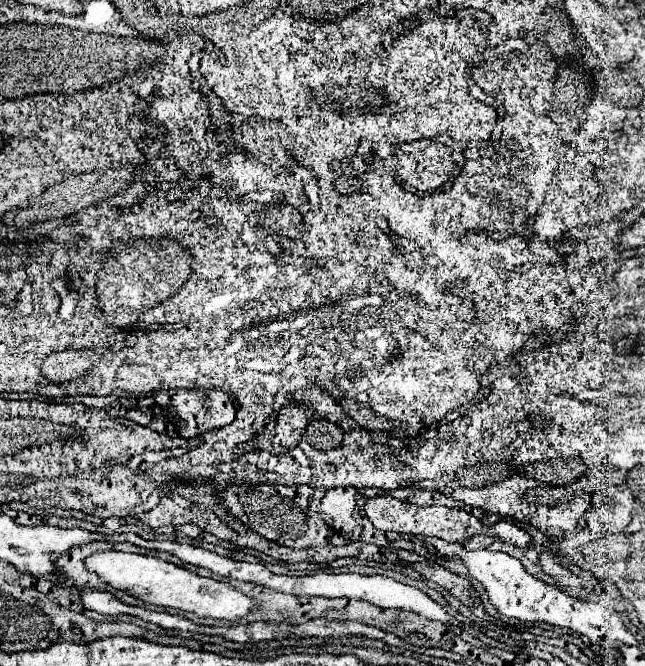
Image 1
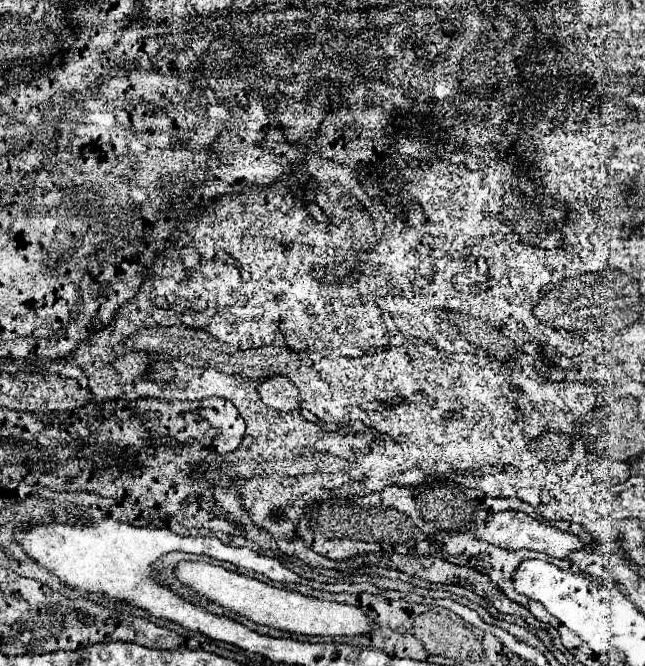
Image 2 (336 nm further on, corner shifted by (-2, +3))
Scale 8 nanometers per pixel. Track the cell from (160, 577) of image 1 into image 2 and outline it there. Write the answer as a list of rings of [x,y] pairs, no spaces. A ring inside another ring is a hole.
[[[180,562],[176,570],[176,578],[196,590],[198,594],[206,596],[208,600],[234,610],[256,624],[266,624],[278,630],[304,634],[304,636],[360,636],[370,634],[376,628],[376,622],[366,616],[360,608],[320,598],[310,598],[300,592],[276,588],[272,584],[260,582],[250,576],[242,576],[230,572],[222,566],[204,564],[204,562]]]

